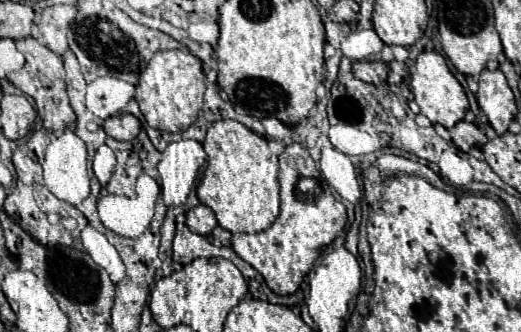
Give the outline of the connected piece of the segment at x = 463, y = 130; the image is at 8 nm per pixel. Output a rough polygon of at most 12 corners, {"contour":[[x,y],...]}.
{"contour":[[466,120],[450,130],[460,152],[482,148],[488,140],[476,124]]}

